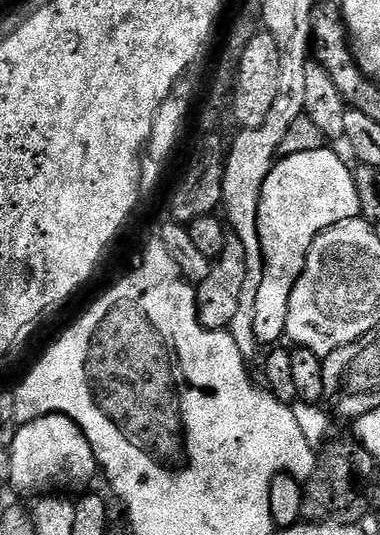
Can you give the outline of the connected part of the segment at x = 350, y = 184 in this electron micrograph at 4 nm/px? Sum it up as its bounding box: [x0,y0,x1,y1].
[254,147,361,344]

